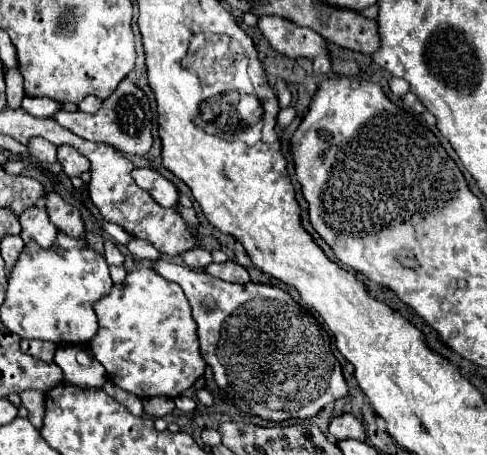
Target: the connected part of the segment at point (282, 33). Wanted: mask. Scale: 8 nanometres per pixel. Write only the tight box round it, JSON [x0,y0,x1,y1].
[258,17,331,76]

